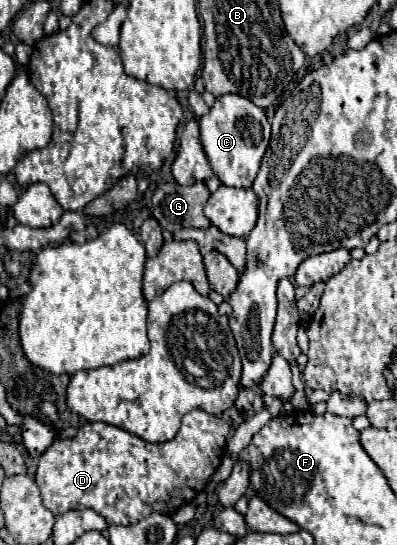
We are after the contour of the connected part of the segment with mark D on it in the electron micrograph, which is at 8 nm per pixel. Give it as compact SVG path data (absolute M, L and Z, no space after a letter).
M192 410L182 418L182 426L178 434L162 444L150 444L122 428L104 424L104 422L88 422L78 428L78 434L70 440L56 440L40 458L36 470L36 484L40 488L40 496L44 506L54 514L60 516L68 510L78 508L92 508L102 514L108 524L132 524L140 518L146 518L152 512L160 514L174 514L178 506L188 504L194 500L196 494L204 490L212 474L222 462L226 450L230 426L204 410Z

